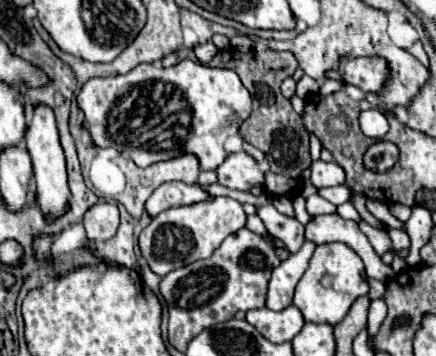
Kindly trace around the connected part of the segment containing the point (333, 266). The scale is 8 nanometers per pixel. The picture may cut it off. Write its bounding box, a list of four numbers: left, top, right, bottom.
[294,242,368,324]

